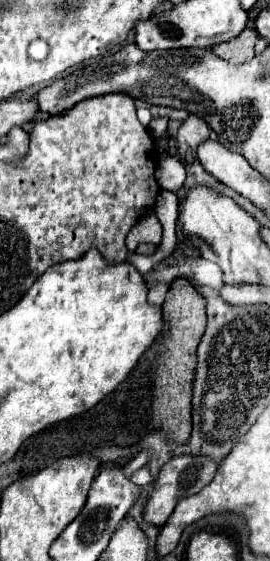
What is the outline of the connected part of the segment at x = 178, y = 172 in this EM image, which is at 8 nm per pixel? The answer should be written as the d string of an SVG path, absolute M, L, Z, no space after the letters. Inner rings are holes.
M168 156L168 158L164 158L164 160L158 162L156 178L158 178L158 184L164 190L178 190L178 188L182 188L186 176L185 166L178 158Z

